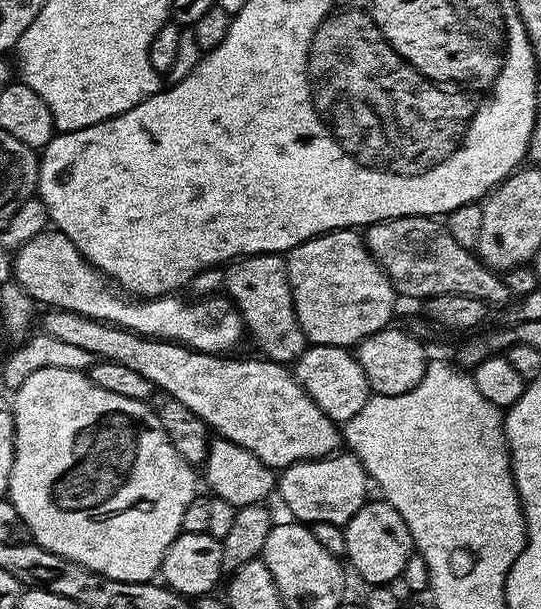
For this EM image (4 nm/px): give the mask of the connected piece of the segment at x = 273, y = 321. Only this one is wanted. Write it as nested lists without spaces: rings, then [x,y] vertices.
[[[262,253],[230,262],[225,269],[225,293],[238,307],[250,340],[255,340],[266,360],[290,366],[306,351],[309,342],[297,323],[286,256]]]

